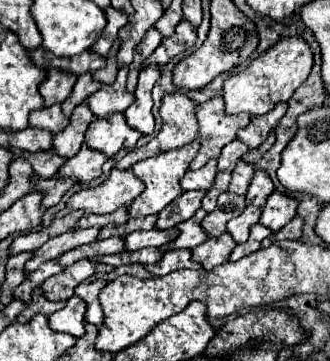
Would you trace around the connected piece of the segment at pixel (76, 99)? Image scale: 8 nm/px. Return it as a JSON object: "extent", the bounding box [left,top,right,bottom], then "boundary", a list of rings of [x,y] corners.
{"extent":[62,75,100,117],"boundary":[[[80,75],[78,81],[76,81],[76,85],[74,85],[74,89],[72,89],[72,93],[70,93],[70,97],[62,103],[62,113],[66,117],[70,117],[72,111],[74,111],[74,107],[80,105],[82,101],[86,101],[98,89],[100,89],[100,83],[94,81],[92,75]]]}

